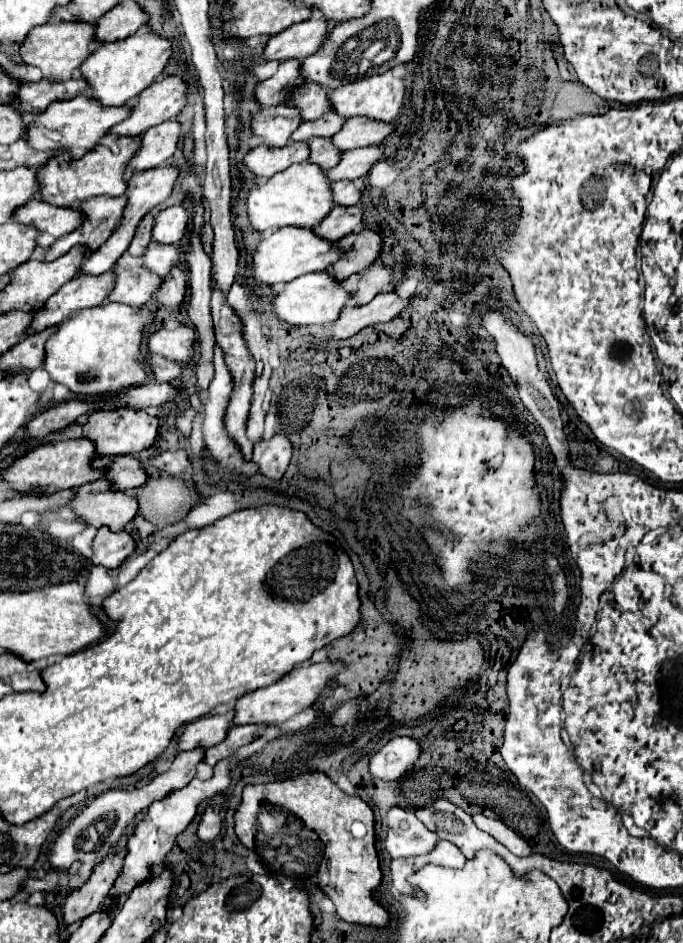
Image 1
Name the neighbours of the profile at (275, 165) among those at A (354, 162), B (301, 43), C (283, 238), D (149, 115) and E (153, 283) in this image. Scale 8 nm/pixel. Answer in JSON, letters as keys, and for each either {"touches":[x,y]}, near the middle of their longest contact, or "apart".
{"A":"apart","B":"apart","C":"apart","D":"apart","E":"apart"}

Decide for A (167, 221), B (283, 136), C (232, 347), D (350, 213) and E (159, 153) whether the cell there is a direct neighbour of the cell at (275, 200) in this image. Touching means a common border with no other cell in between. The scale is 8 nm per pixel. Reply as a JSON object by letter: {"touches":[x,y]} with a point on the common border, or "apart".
{"A":"apart","B":"apart","C":"apart","D":{"touches":[324,216]},"E":"apart"}

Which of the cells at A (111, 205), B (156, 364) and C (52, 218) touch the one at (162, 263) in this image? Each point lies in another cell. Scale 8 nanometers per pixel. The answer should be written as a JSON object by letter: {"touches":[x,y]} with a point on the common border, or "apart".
{"A":"apart","B":"apart","C":"apart"}

